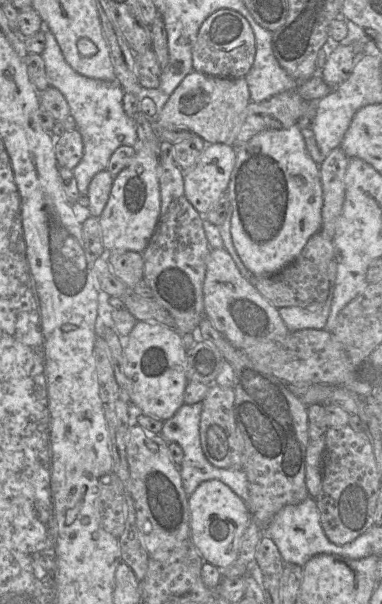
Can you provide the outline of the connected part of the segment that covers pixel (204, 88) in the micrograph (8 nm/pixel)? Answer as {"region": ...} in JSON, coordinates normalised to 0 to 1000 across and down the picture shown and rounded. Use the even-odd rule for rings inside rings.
{"region":[[[503,118],[490,123],[435,166],[408,192],[416,212],[484,209],[526,227],[539,238],[581,237],[613,242],[639,199],[639,187],[657,169],[641,129],[555,127]]]}

